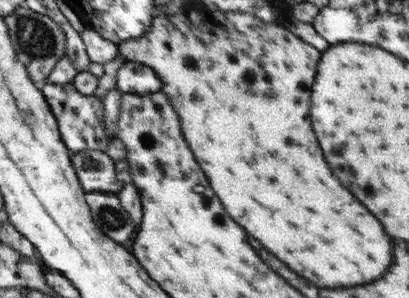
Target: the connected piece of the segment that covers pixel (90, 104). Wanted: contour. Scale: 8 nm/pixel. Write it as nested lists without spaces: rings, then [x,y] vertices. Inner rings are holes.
[[[75,82],[48,83],[43,92],[47,95],[48,101],[59,119],[64,139],[73,153],[80,153],[89,149],[108,151],[112,137],[110,137],[105,126],[105,118],[107,117],[105,104],[98,96],[82,93]]]

